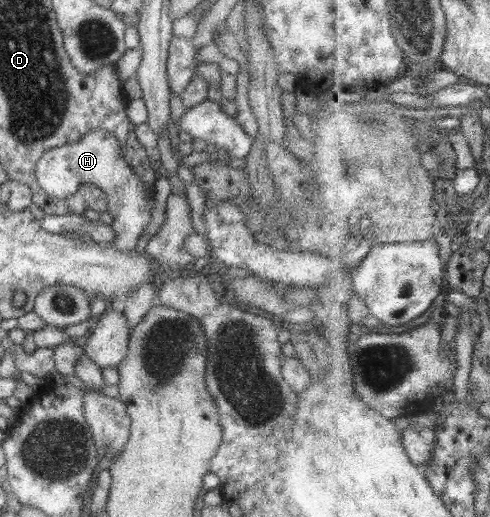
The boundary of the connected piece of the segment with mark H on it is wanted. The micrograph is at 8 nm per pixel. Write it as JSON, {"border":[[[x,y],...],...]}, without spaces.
{"border":[[[100,131],[85,133],[77,142],[46,150],[36,162],[34,172],[38,186],[52,198],[69,198],[73,196],[73,193],[81,185],[89,184],[101,189],[105,193],[107,213],[113,219],[110,225],[114,230],[115,237],[113,237],[113,241],[109,245],[113,250],[117,250],[117,252],[131,252],[135,248],[138,238],[142,235],[143,230],[145,230],[145,227],[151,220],[154,200],[151,200],[145,184],[129,168],[130,166],[127,164],[125,157],[122,156],[120,144],[114,137],[114,134]]]}

